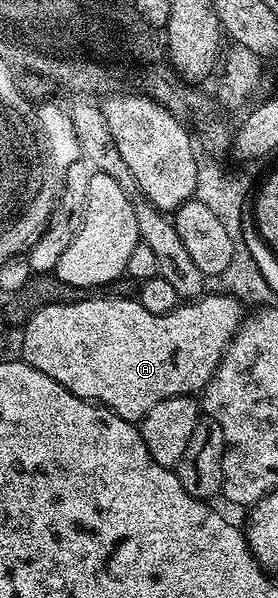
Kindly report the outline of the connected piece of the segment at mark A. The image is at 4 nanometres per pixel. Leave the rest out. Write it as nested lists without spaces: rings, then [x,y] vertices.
[[[203,294],[172,309],[171,312],[163,316],[144,310],[144,306],[140,306],[140,302],[136,298],[132,300],[95,298],[93,300],[85,300],[84,302],[76,302],[75,304],[44,306],[36,314],[32,314],[30,321],[21,329],[22,352],[20,352],[20,356],[26,363],[31,364],[36,370],[40,370],[40,374],[48,374],[48,378],[60,382],[60,386],[68,389],[73,396],[79,396],[81,400],[97,402],[103,408],[111,408],[116,415],[125,420],[140,422],[148,414],[148,410],[152,410],[152,406],[156,406],[156,402],[164,402],[173,396],[189,396],[201,393],[209,385],[210,381],[214,379],[214,372],[222,360],[222,355],[226,353],[227,346],[230,345],[230,341],[238,333],[238,328],[244,319],[244,311],[242,312],[244,304],[241,299],[232,295],[215,295]]]

